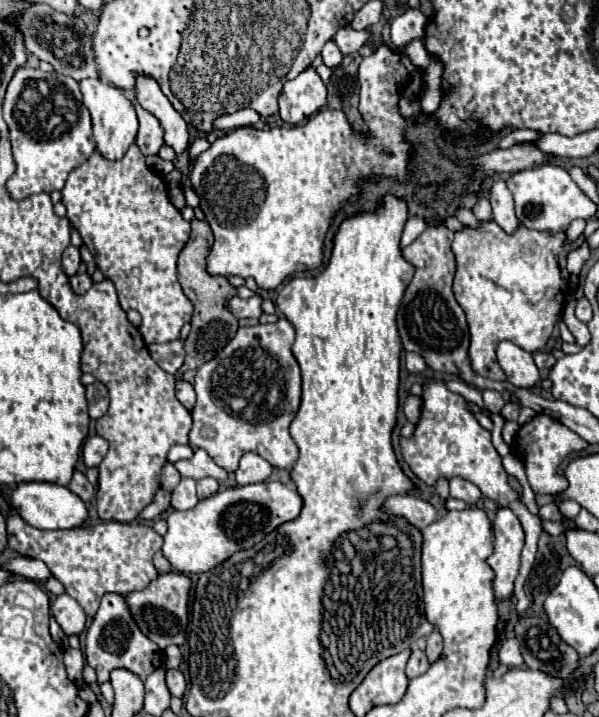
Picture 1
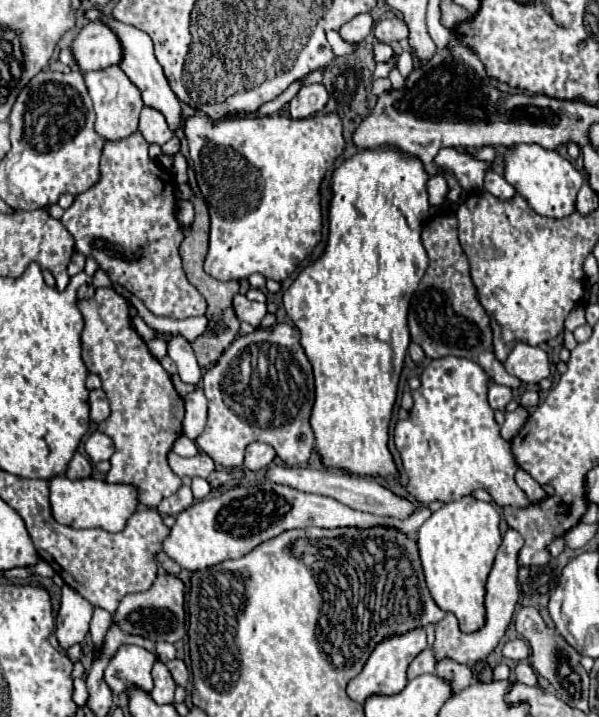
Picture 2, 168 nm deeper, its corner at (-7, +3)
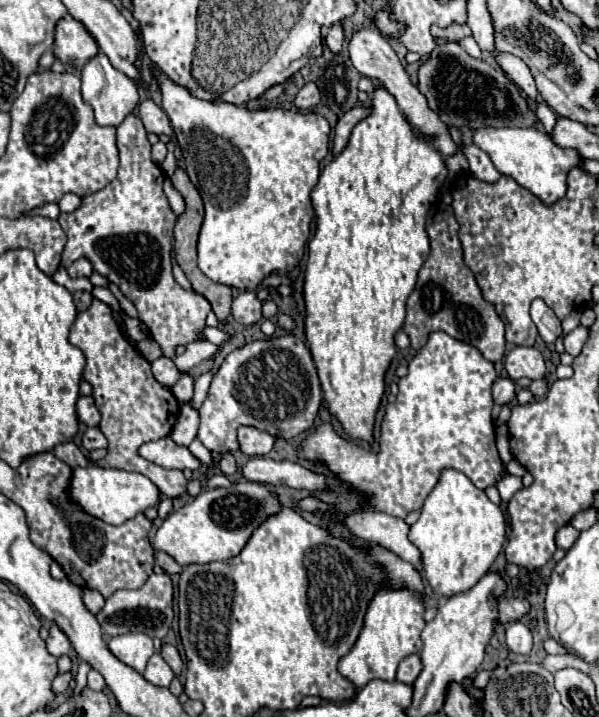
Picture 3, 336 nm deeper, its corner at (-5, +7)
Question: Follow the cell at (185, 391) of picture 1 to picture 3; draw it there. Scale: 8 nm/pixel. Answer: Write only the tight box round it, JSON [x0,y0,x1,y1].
[170,402,200,446]

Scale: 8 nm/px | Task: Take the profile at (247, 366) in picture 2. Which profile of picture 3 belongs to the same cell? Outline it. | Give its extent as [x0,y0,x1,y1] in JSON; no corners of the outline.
[198,332,322,454]

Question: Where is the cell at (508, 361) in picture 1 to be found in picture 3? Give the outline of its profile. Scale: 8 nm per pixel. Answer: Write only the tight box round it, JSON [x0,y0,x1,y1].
[504,346,546,380]

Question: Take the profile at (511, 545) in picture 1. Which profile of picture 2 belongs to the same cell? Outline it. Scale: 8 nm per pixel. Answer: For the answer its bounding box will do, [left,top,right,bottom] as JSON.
[432,528,522,664]

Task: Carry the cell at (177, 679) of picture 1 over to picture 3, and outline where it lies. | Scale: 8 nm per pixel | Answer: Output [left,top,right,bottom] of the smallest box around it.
[160,644,184,676]

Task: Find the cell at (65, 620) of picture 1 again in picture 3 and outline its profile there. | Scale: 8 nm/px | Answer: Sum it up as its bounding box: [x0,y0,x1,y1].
[46,624,72,656]

